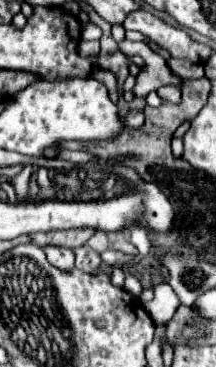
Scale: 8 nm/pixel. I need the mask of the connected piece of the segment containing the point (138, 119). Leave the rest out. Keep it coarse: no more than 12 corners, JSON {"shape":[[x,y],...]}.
{"shape":[[128,110],[122,124],[126,128],[140,128],[144,114],[140,110]]}

